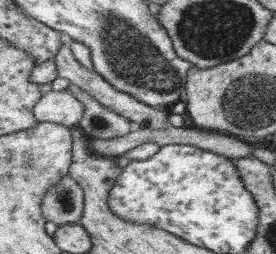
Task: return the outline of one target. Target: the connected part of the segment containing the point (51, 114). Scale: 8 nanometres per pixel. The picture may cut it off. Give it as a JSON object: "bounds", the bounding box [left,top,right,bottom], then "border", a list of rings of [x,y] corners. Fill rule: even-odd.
{"bounds":[32,90,83,127],"border":[[[68,90],[43,93],[32,108],[37,123],[53,122],[64,127],[77,126],[83,105]]]}

